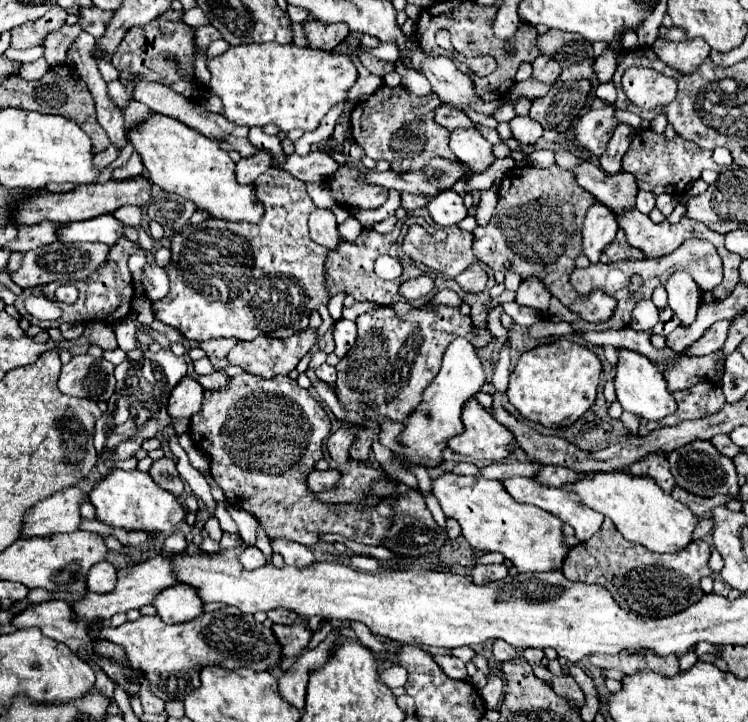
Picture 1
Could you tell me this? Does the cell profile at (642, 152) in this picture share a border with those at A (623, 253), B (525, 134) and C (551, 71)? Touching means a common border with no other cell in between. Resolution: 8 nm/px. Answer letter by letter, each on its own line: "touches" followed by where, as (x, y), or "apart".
A: apart
B: apart
C: apart

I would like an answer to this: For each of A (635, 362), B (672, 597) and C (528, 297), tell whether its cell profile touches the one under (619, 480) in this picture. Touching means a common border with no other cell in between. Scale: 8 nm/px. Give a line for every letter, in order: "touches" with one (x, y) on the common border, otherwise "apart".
A: apart
B: touches (640, 543)
C: apart

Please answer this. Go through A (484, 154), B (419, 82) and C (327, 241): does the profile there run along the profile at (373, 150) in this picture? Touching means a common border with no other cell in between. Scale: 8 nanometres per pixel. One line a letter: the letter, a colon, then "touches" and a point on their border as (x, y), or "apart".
A: touches (450, 147)
B: touches (416, 93)
C: apart

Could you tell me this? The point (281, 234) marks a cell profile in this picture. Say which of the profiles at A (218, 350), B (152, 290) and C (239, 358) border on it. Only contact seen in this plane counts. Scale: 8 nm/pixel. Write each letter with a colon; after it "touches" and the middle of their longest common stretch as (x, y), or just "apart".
A: touches (220, 337)
B: touches (168, 286)
C: touches (272, 337)

